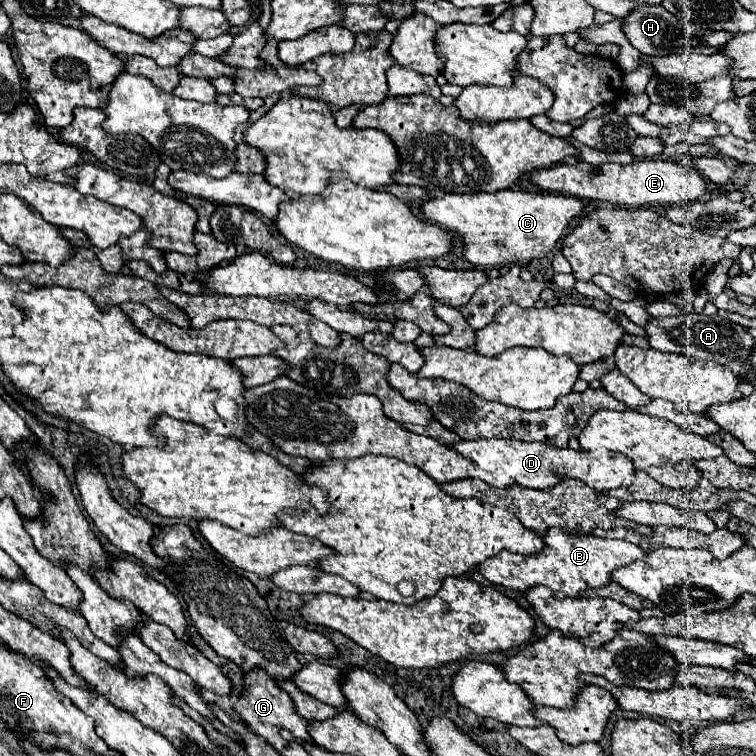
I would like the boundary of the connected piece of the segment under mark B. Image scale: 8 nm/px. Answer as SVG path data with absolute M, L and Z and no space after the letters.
M548 528L544 534L538 534L538 536L544 542L544 548L540 552L522 556L522 554L504 550L498 556L492 556L490 560L480 562L478 572L492 584L498 584L504 588L524 592L536 584L542 584L560 596L576 598L578 592L582 592L584 588L600 588L608 584L610 582L608 576L614 568L620 568L644 556L644 550L640 546L626 540L596 538L592 534L574 536L564 532L562 528Z

